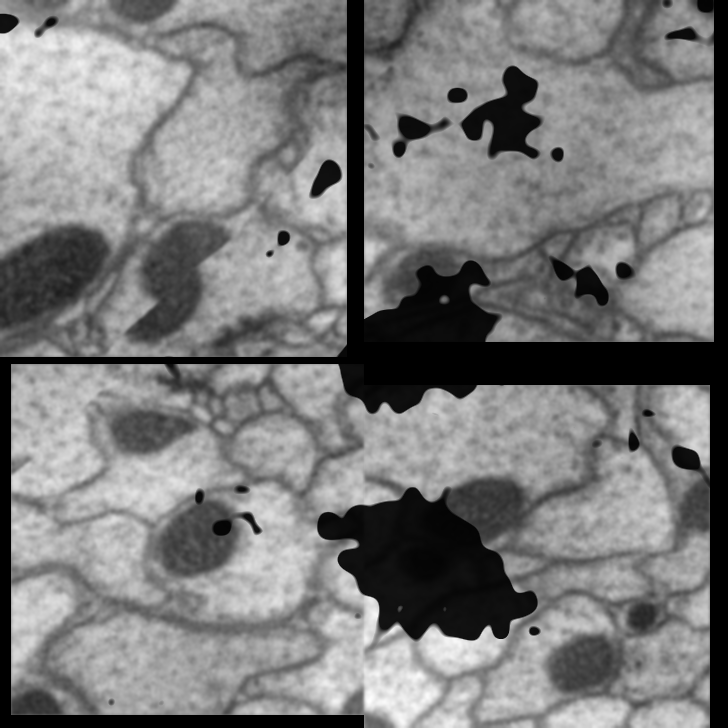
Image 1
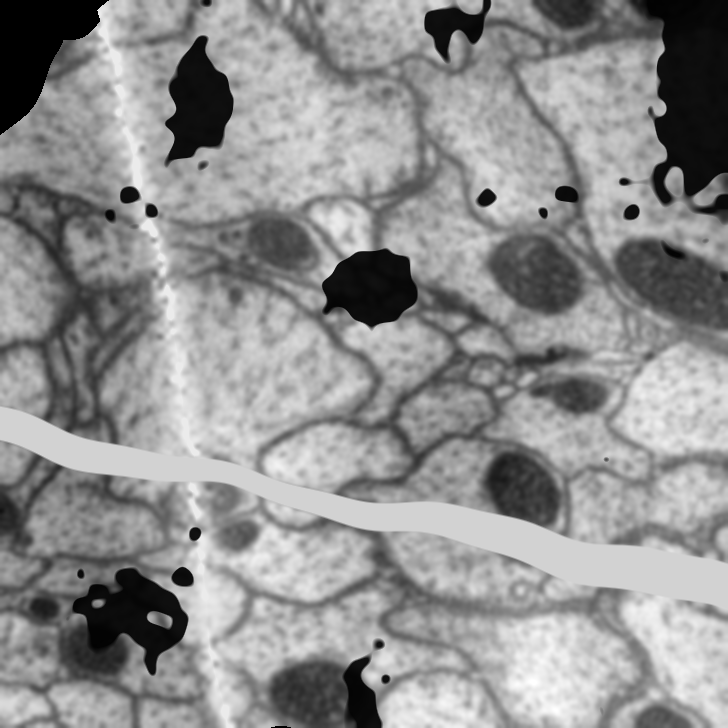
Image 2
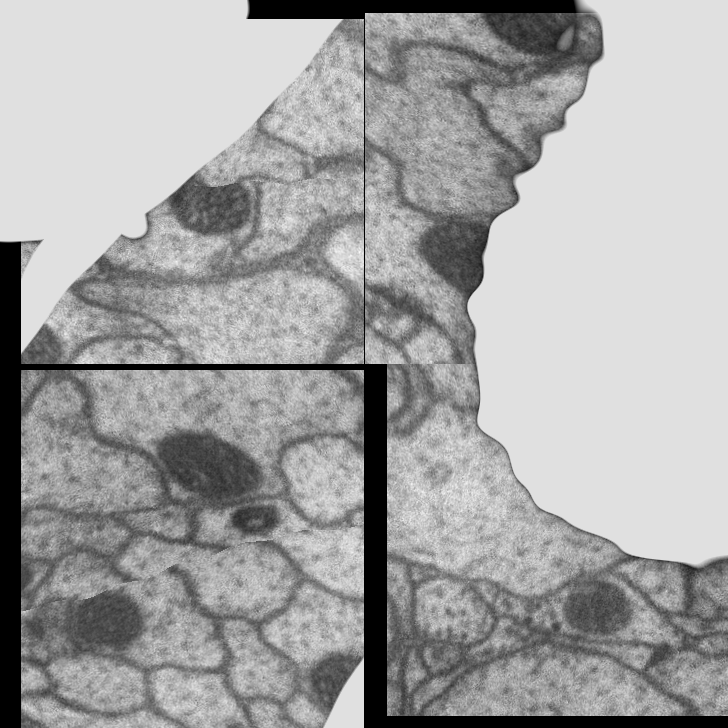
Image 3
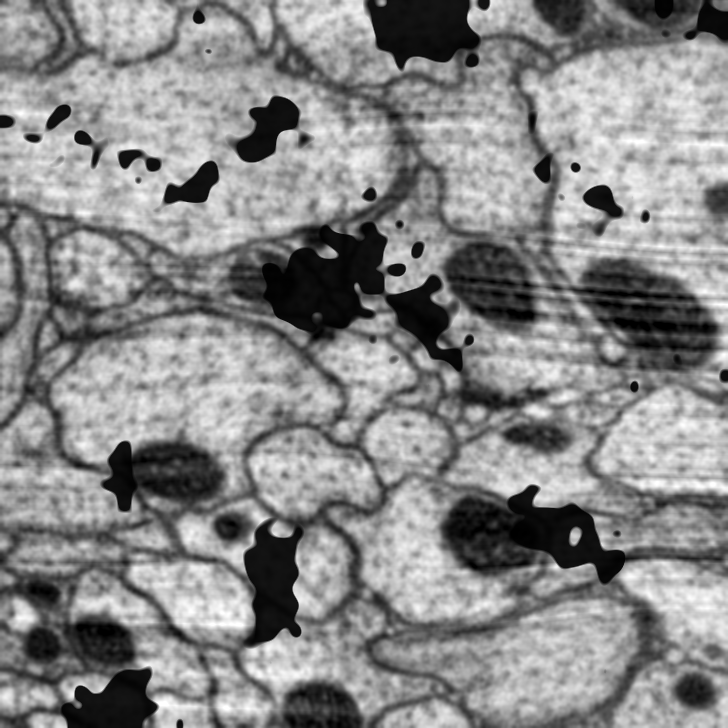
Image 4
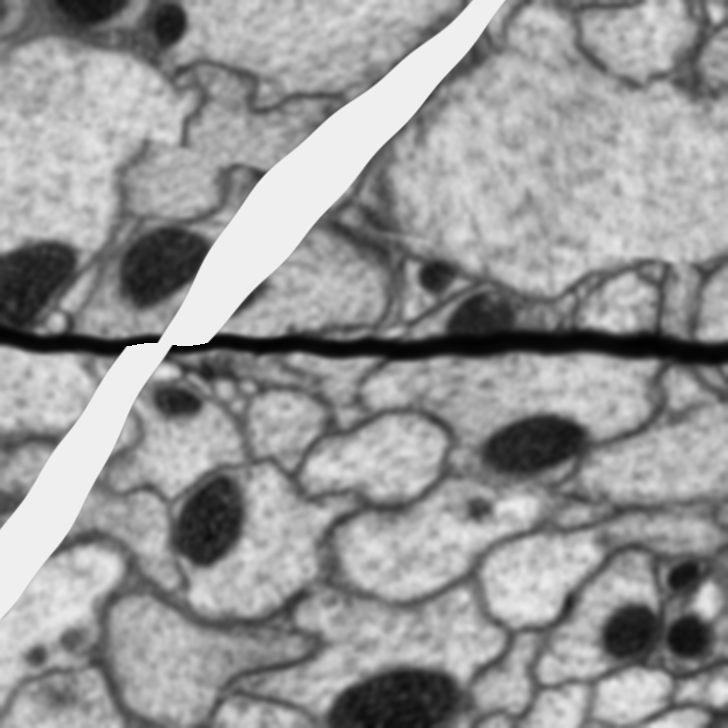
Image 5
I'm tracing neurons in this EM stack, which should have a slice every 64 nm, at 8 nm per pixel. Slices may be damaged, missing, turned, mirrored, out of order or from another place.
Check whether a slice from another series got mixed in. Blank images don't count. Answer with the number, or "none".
none

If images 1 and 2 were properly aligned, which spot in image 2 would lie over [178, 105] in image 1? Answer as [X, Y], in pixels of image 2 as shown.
[535, 110]

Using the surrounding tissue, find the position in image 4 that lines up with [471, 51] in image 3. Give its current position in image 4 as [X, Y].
[527, 40]

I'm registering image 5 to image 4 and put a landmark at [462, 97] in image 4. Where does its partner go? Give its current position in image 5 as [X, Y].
[246, 120]

